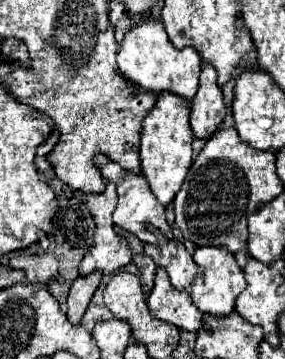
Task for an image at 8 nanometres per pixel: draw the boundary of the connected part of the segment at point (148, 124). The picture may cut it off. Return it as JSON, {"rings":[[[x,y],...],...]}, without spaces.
{"rings":[[[159,94],[155,106],[143,120],[139,158],[141,158],[143,176],[147,178],[151,192],[163,206],[167,206],[175,198],[187,176],[187,170],[191,166],[191,142],[193,142],[193,132],[189,126],[187,102],[183,102],[183,98],[177,98],[175,94]]]}

